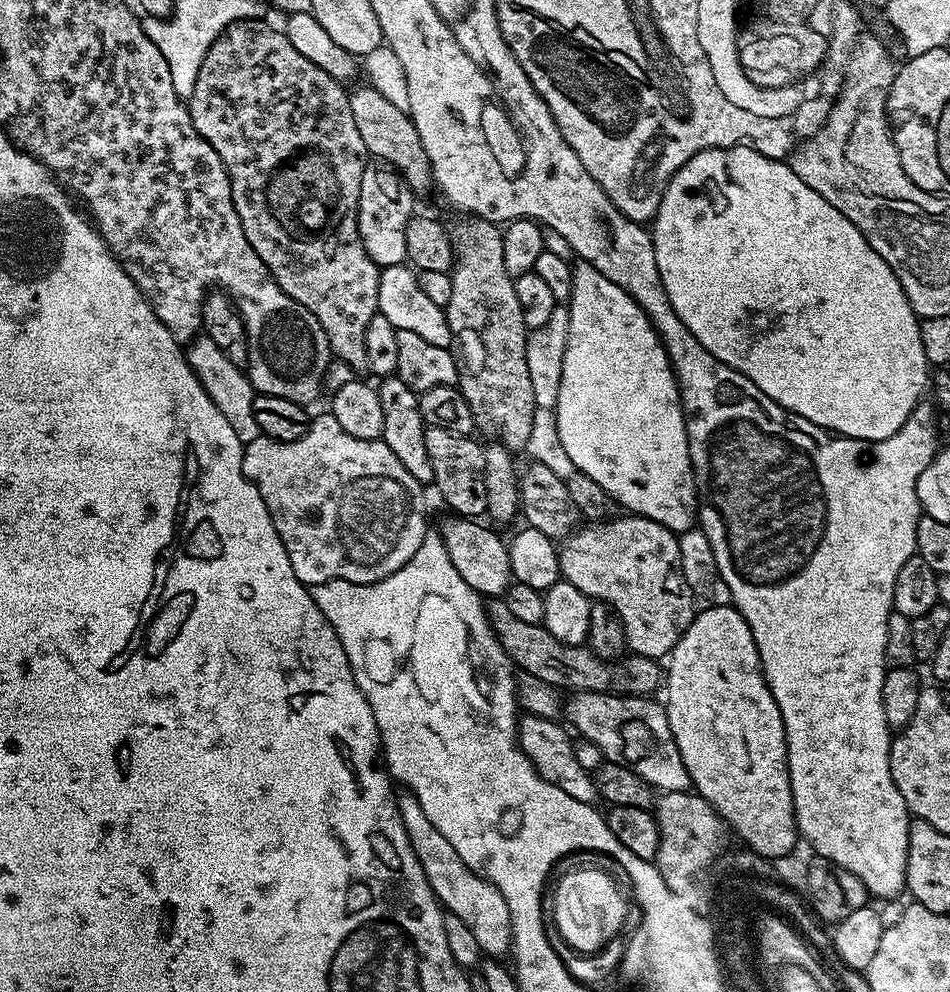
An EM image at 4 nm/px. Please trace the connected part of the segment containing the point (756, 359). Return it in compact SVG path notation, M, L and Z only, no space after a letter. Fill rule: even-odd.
M747 144L696 152L694 158L690 158L690 162L682 165L670 178L656 218L651 221L650 235L658 274L662 274L662 286L670 306L674 306L674 314L682 318L686 330L690 330L690 334L694 334L694 338L698 338L698 342L718 358L718 362L726 362L726 366L746 374L746 378L750 378L766 398L820 428L838 436L848 436L851 440L885 440L912 417L912 411L921 403L923 396L920 395L923 392L925 395L930 384L930 365L920 333L921 317L910 306L894 270L890 270L870 242L866 242L862 230L858 230L846 214L834 210L818 190L810 190L810 186L794 174L791 163L766 158L766 154L758 154L758 150Z

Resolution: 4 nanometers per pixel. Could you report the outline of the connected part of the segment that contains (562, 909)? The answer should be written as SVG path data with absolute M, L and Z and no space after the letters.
M562 872L556 886L555 907L550 912L550 920L559 936L572 950L582 954L596 954L604 947L626 924L622 915L622 902L612 888L612 884L600 872Z

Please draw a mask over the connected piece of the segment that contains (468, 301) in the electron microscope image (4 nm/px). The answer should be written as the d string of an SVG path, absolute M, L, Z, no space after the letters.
M469 217L465 221L452 230L455 261L450 272L450 302L444 305L451 334L449 351L458 367L459 382L456 386L470 405L478 432L488 435L488 438L497 437L499 443L504 444L511 452L523 451L529 442L533 416L537 410L530 372L526 365L529 331L522 318L515 279L506 270L506 262L503 261L501 227L480 217Z

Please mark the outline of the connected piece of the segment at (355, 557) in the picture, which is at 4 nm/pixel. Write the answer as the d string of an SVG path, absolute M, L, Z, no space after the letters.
M331 414L311 421L308 433L297 440L275 440L266 435L254 438L244 446L242 470L266 502L274 530L290 554L290 566L298 574L298 582L321 584L345 580L355 584L373 584L394 574L422 546L422 538L430 531L428 508L424 505L425 485L420 484L398 462L398 457L383 438L363 440L346 434Z

